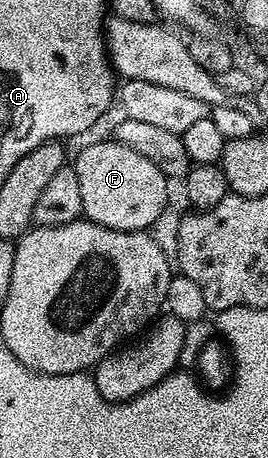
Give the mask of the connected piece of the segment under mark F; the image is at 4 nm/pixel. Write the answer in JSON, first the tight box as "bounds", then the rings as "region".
{"bounds":[75,140,169,230],"region":[[[116,140],[93,142],[77,154],[75,169],[79,176],[79,193],[83,196],[82,215],[88,221],[112,230],[150,229],[149,225],[165,210],[165,197],[169,190],[167,179],[147,156],[131,152]]]}

